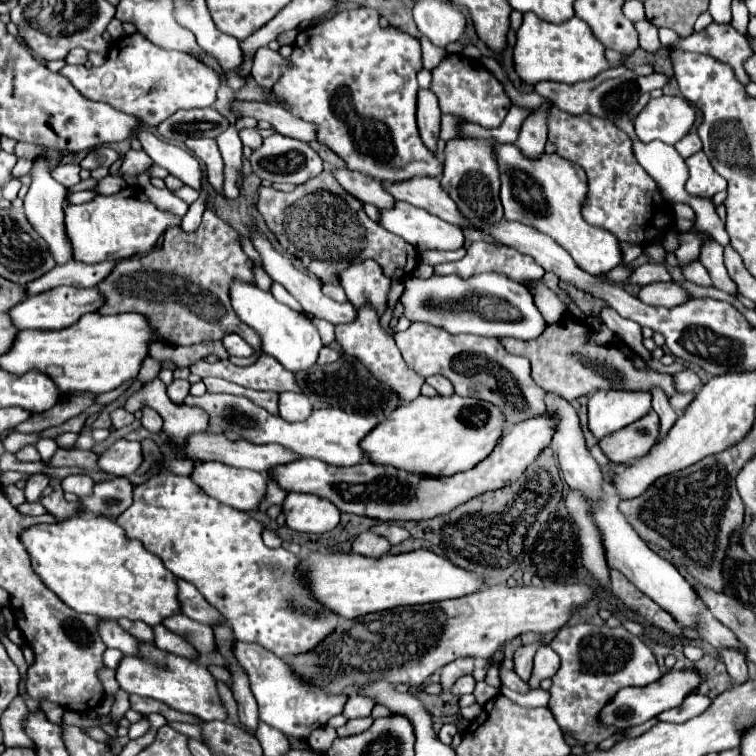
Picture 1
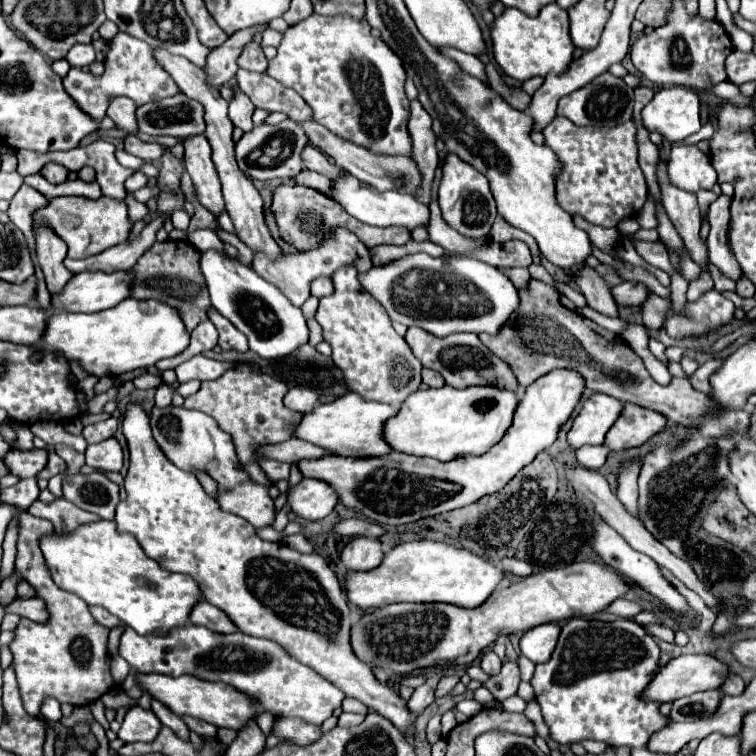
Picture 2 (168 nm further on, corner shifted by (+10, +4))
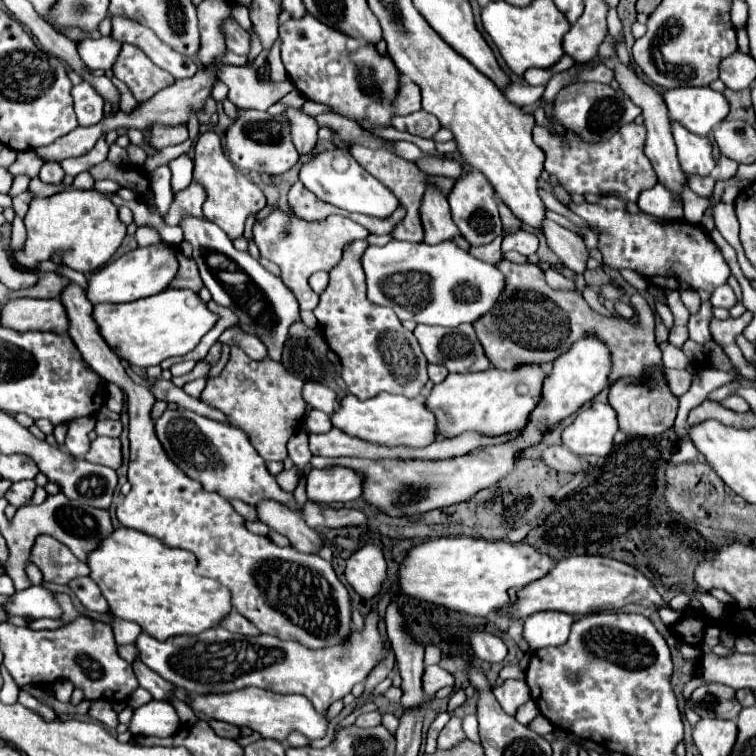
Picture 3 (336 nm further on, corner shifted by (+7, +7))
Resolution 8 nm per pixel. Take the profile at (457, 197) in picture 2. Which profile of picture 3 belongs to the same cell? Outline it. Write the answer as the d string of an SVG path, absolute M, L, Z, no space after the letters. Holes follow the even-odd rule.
M474 169L474 171L468 171L462 177L458 177L452 193L448 195L448 203L450 203L450 209L452 209L454 223L458 225L462 237L470 245L474 245L474 247L476 245L486 245L502 233L502 221L500 221L500 215L498 215L494 189L492 189L490 181L480 171Z

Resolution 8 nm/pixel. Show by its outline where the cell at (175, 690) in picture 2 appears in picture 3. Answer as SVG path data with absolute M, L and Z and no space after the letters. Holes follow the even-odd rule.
M246 687L246 689L224 693L224 695L198 695L192 699L190 707L218 721L226 721L238 727L250 727L262 737L276 739L276 741L284 741L294 731L302 733L308 739L322 739L328 733L326 713L316 713L316 709L306 697L280 695L280 693L272 693L258 687Z

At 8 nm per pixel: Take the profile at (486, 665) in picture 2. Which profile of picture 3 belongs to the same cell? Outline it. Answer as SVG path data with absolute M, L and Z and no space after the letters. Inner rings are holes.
M472 631L470 633L470 645L474 649L474 655L488 663L500 663L506 657L506 645L504 641L488 631Z

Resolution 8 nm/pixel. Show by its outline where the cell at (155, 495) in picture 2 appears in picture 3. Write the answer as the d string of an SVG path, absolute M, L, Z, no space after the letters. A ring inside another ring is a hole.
M68 283L60 295L60 301L66 305L68 319L70 319L70 337L74 339L84 361L100 377L104 377L110 383L116 383L128 395L128 415L130 415L128 481L132 485L132 491L126 495L126 499L116 509L120 523L124 527L150 533L154 537L158 537L160 541L168 543L170 547L180 547L180 549L192 551L198 559L196 573L216 579L222 585L226 585L232 591L234 609L238 609L238 613L244 615L248 621L252 621L262 633L268 633L268 635L274 635L280 639L292 639L292 641L298 641L300 645L306 645L310 649L322 649L322 647L336 645L336 643L344 641L352 631L350 597L348 597L346 587L338 581L332 565L318 555L306 555L306 553L296 551L294 547L278 547L268 537L250 533L244 527L244 519L232 509L232 505L228 501L224 501L224 497L220 497L216 493L202 491L202 487L196 481L186 477L168 459L158 437L154 435L154 421L150 421L150 409L156 401L154 395L146 387L134 383L128 377L120 357L116 357L116 353L112 353L112 349L104 341L104 337L100 337L100 329L92 317L94 305L88 301L86 293L76 283L72 283L72 285Z

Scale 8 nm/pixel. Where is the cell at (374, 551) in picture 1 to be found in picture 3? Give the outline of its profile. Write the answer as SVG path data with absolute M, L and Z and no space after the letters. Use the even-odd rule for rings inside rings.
M364 545L346 563L346 581L362 599L378 597L386 581L386 561L376 545Z

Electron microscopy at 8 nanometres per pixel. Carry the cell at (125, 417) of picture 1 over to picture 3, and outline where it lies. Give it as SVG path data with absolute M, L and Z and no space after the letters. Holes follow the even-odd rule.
M104 419L104 421L96 421L96 429L98 435L106 435L106 437L120 437L122 433L122 423L120 419Z

